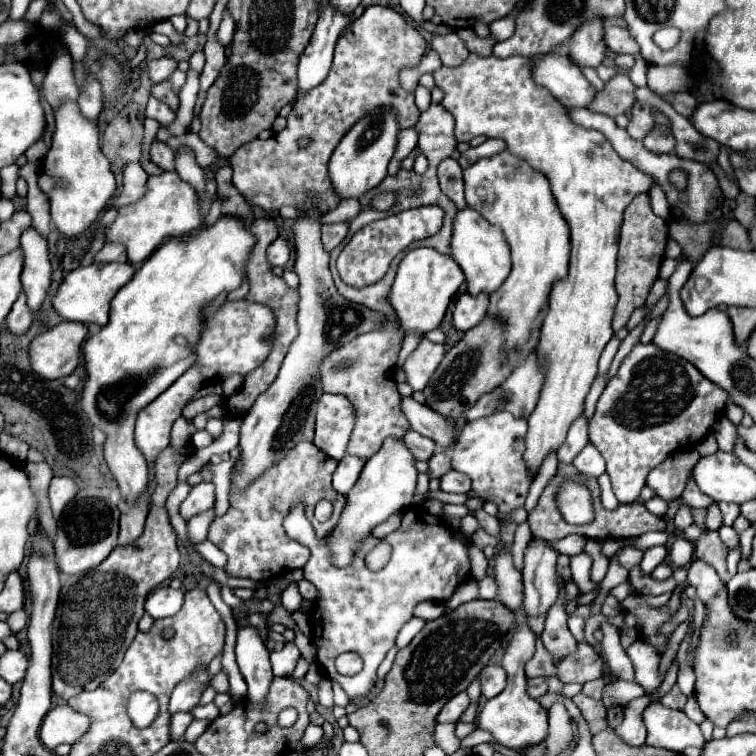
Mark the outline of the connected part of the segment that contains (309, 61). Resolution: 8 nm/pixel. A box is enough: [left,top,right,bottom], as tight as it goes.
[299,2,353,92]

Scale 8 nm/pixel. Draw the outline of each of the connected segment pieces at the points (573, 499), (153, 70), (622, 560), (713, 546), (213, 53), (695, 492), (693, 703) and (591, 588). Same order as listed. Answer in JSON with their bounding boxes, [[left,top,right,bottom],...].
[[557,484,593,524],[147,56,177,84],[617,546,641,568],[695,530,727,582],[195,24,225,114],[681,478,713,510],[683,696,705,724],[571,552,597,594]]

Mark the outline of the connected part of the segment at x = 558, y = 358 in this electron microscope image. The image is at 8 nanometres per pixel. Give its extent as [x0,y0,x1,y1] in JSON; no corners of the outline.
[433,54,653,474]

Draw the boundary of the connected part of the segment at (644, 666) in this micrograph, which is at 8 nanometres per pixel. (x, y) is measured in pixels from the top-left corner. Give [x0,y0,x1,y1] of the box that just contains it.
[627,642,661,692]

